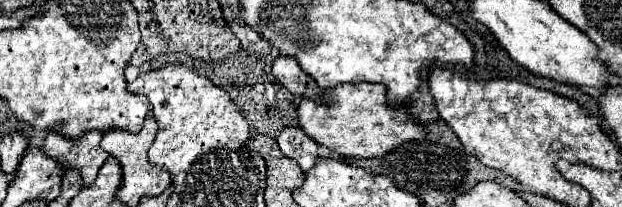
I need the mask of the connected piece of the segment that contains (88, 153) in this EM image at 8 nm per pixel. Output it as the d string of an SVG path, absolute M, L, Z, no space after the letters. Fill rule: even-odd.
M93 129L91 133L83 133L79 141L67 141L67 137L61 137L61 133L49 131L43 143L43 151L51 157L57 157L59 163L67 169L77 167L83 175L83 185L89 187L95 181L97 171L109 157L109 153L99 145L101 137L103 133Z

